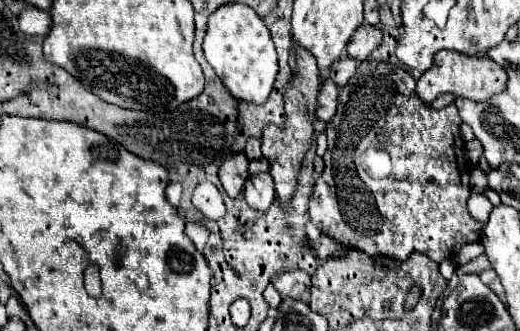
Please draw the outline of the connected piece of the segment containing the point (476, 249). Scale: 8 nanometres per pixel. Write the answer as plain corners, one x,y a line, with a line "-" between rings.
481,241
468,243
462,246
458,254
455,256
455,261
458,265
464,265
483,253
484,246

